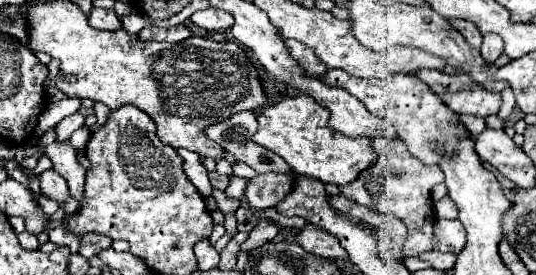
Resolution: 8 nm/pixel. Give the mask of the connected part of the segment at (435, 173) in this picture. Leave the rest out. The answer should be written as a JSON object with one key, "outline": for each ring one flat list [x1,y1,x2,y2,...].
{"outline":[[395,137,395,141,391,143,385,139,373,139,371,145,377,155,371,167,367,167,365,173,361,173,353,183,343,185,339,191,347,199,365,205,373,211,392,213,392,217,401,219,401,223,407,225,409,235,403,245,403,257,415,257,417,253,429,251,433,245,433,225,437,221,431,201,431,189,433,185,443,183,441,169,425,165,421,159,407,153,407,147,399,137]]}

